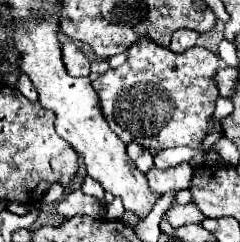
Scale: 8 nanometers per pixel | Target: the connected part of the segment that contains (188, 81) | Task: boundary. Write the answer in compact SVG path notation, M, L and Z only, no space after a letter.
M141 36L127 48L127 62L99 76L93 88L101 96L111 130L125 144L137 140L153 156L173 146L199 148L207 134L207 118L215 108L213 74L219 64L219 58L207 48L193 46L177 54L157 46L149 36Z

